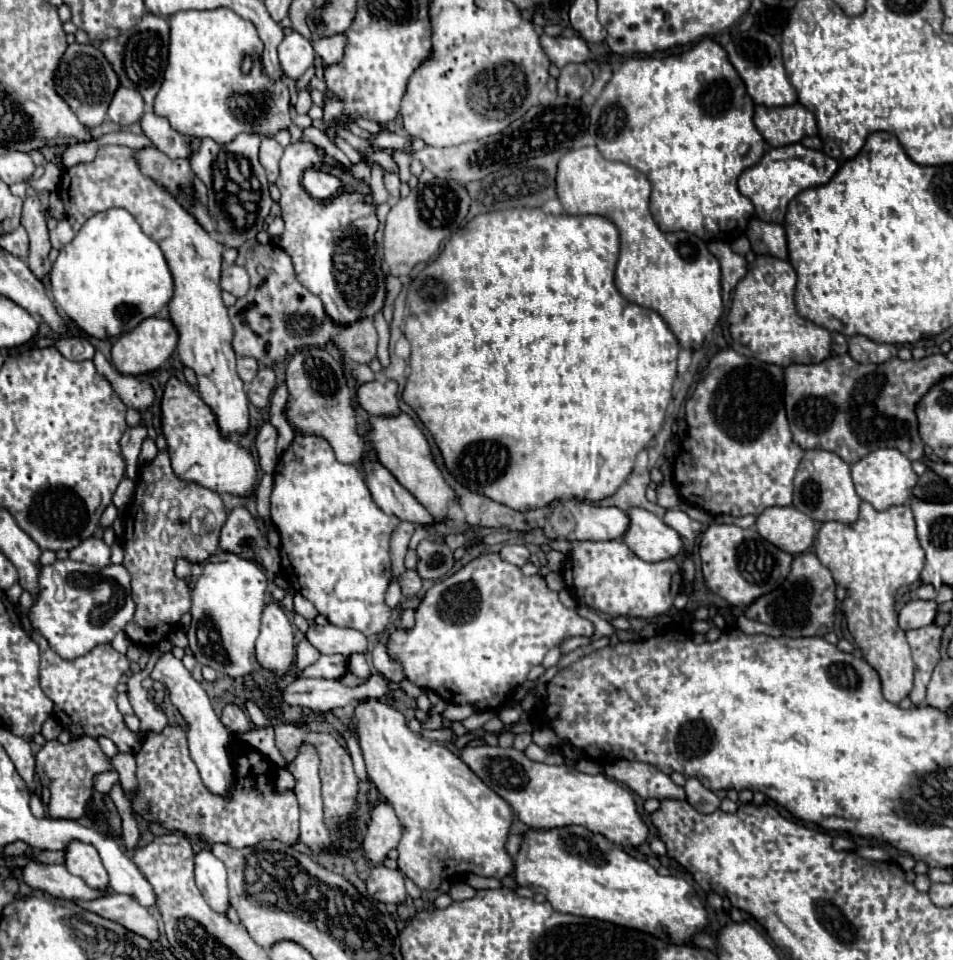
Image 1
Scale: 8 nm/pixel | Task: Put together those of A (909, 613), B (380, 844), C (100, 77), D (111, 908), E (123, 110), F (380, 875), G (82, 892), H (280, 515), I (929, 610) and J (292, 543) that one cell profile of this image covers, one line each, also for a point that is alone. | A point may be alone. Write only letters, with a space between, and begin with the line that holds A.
A I
B
C
D
E
F
G
H J

